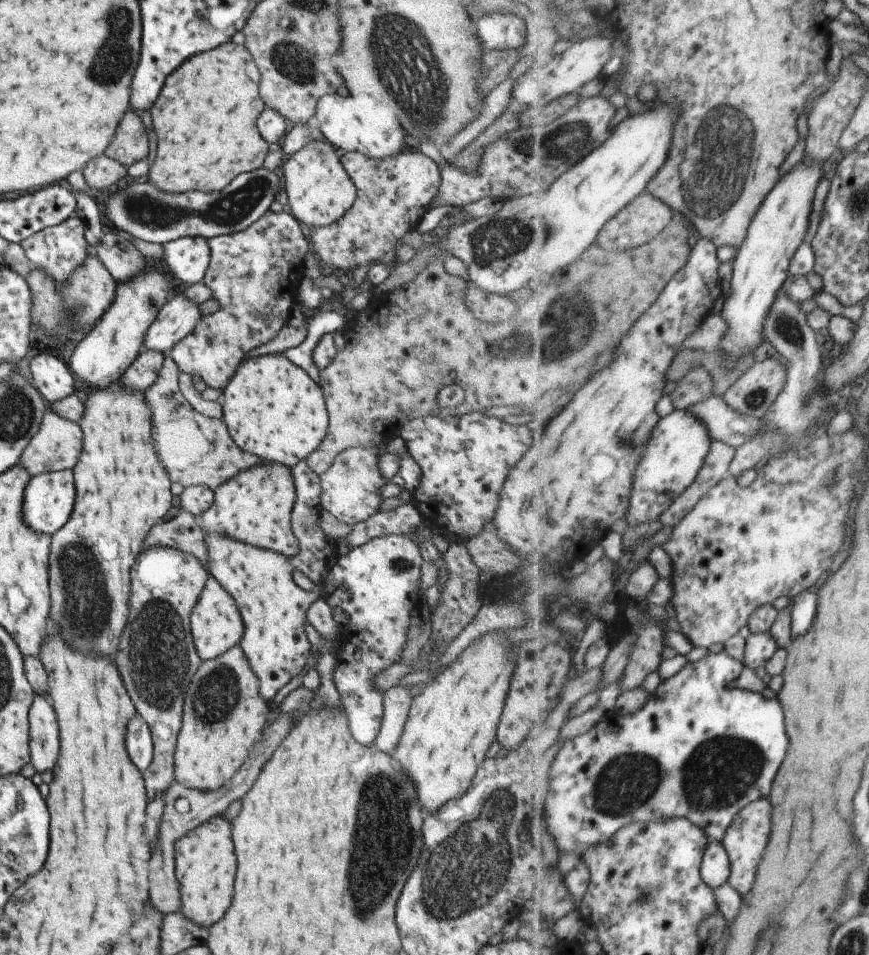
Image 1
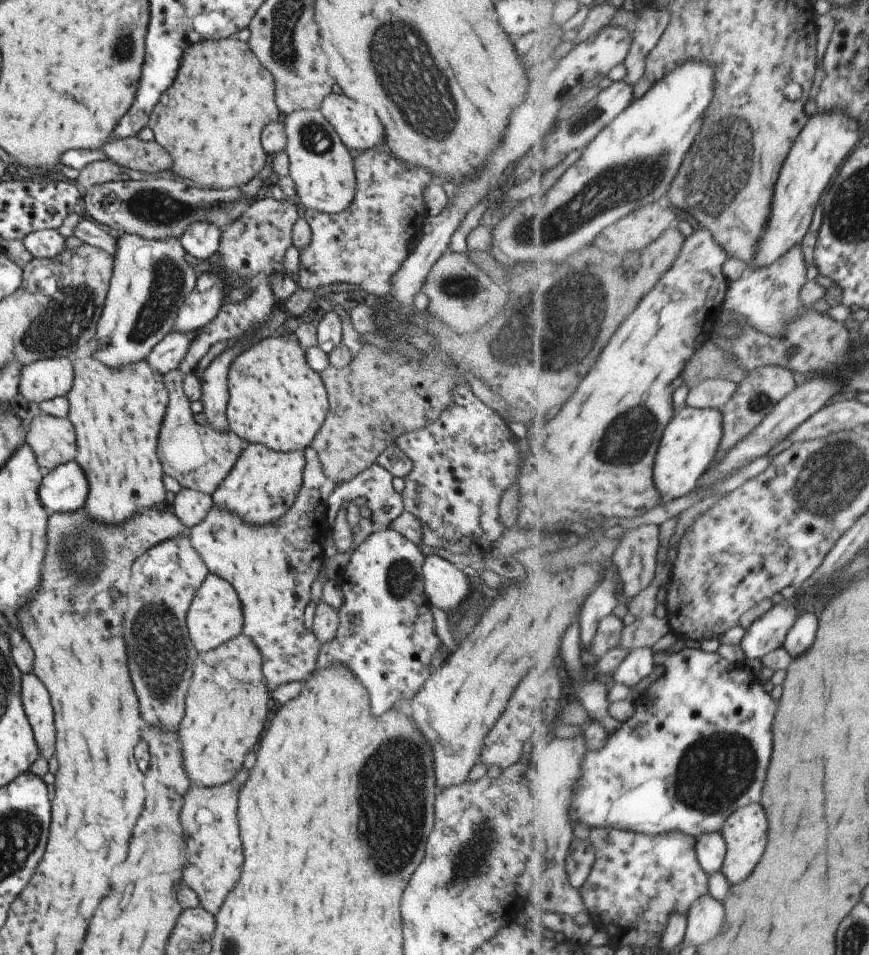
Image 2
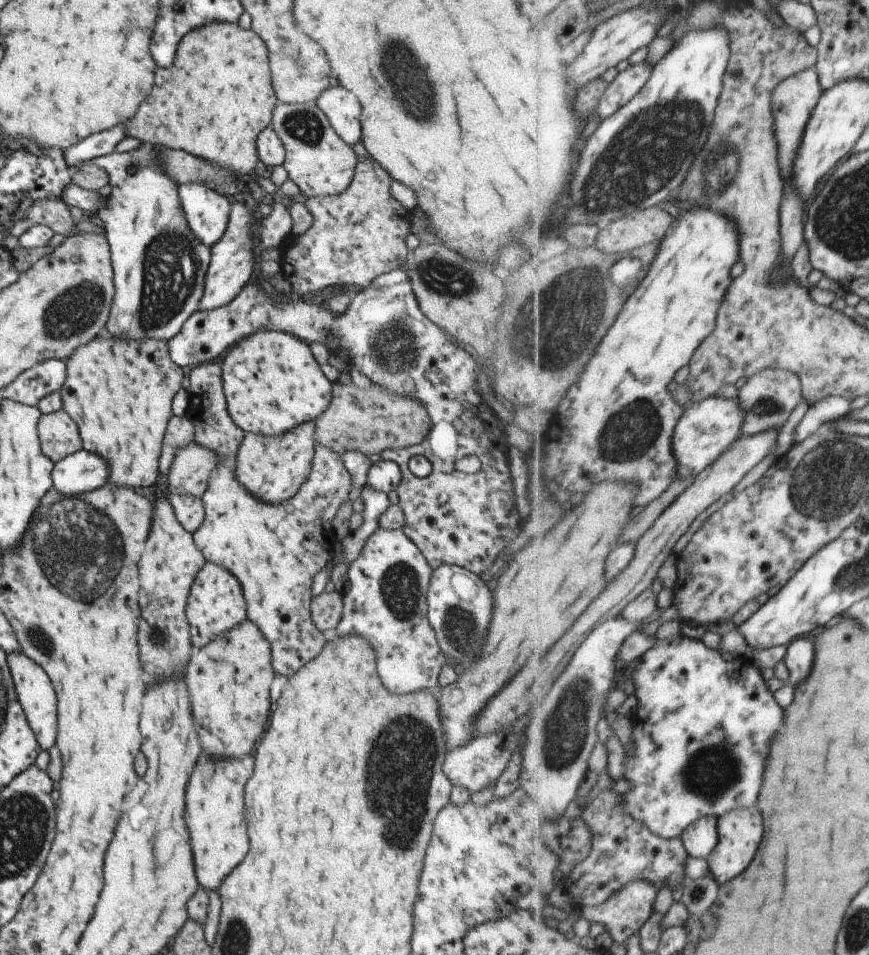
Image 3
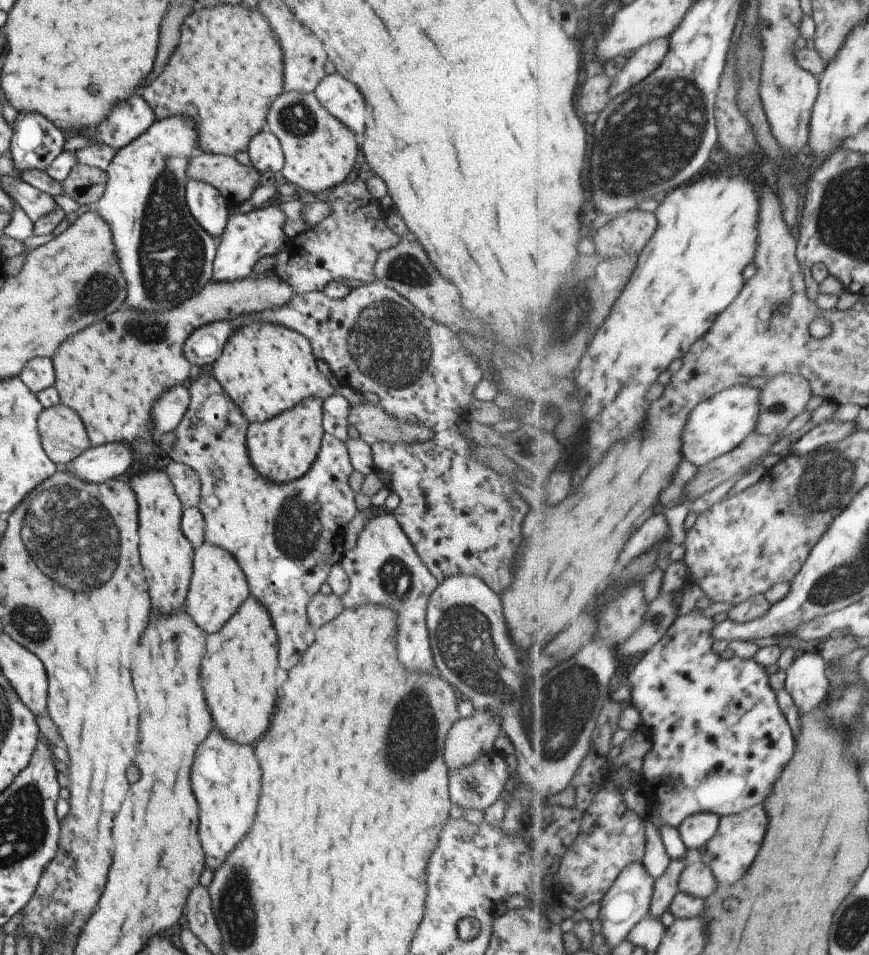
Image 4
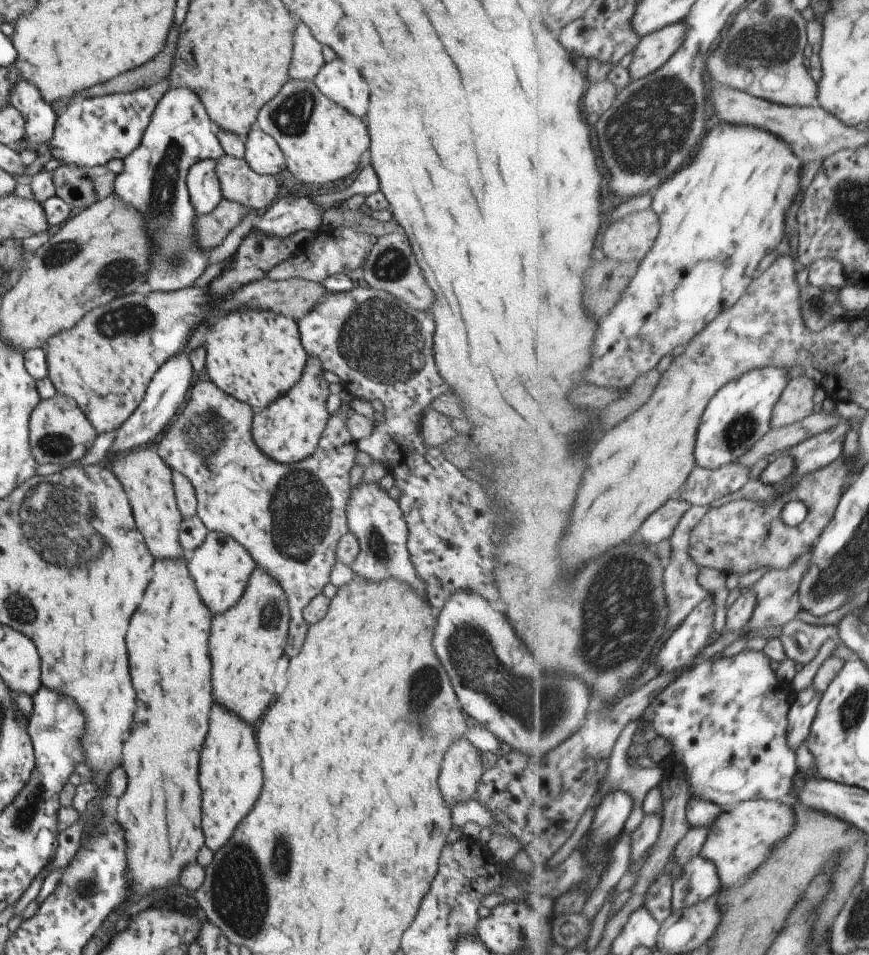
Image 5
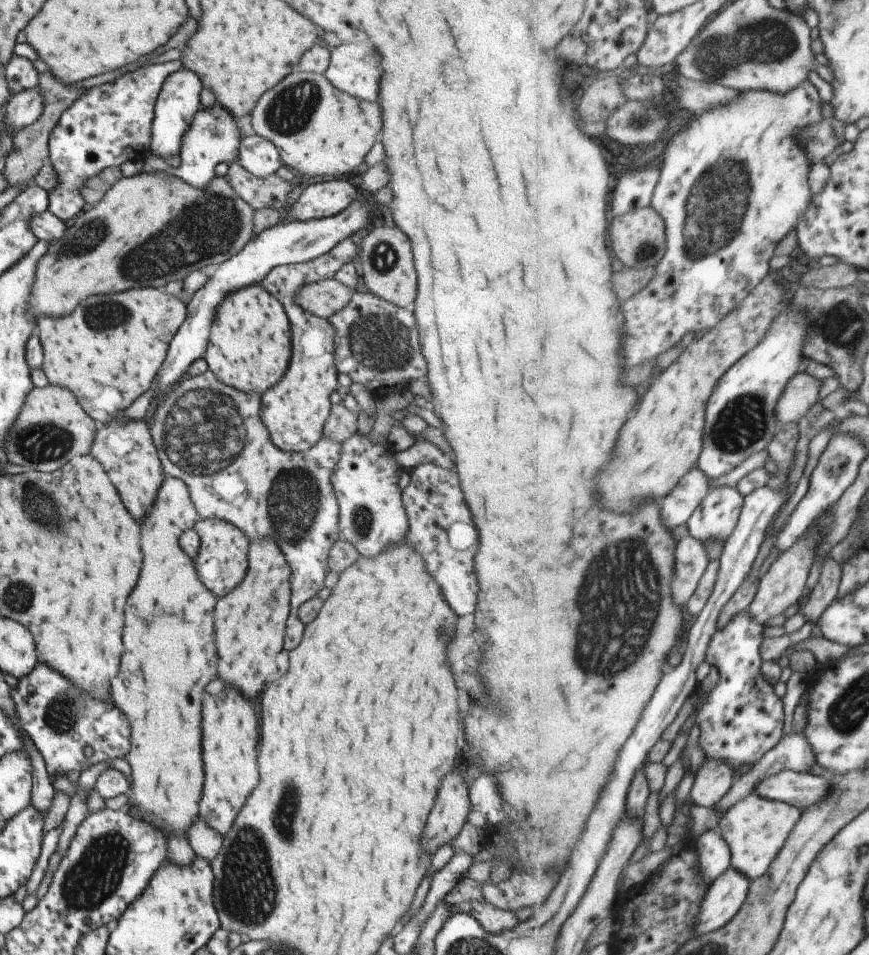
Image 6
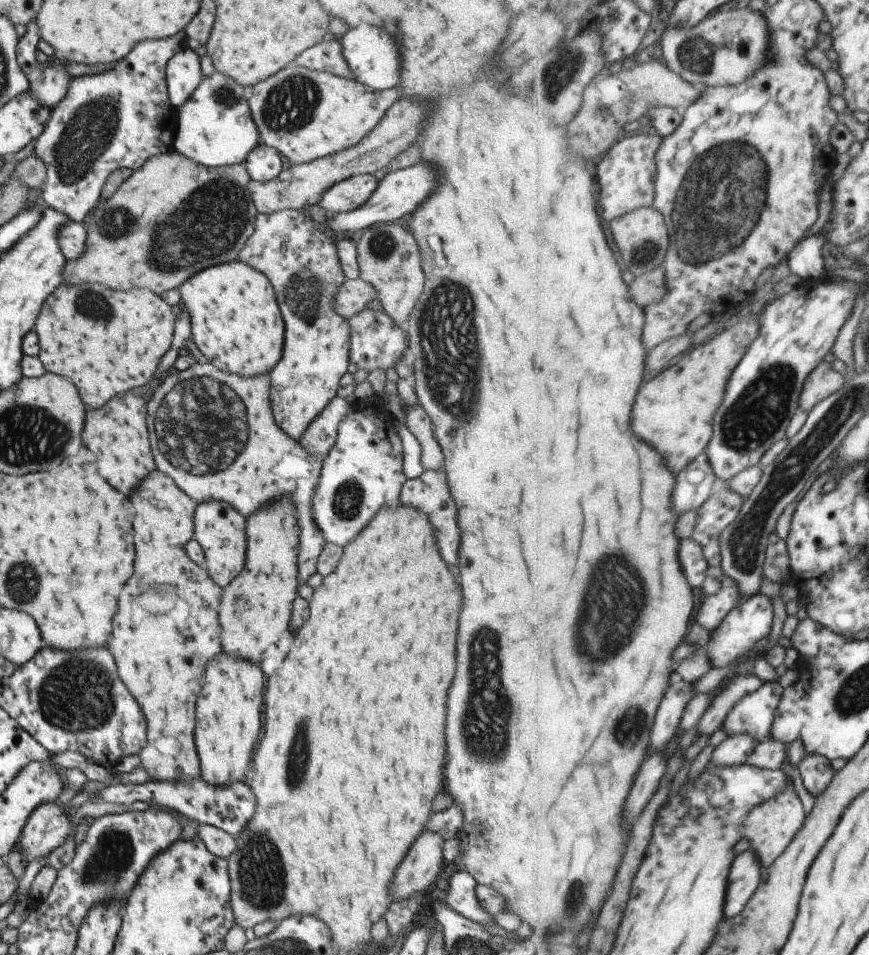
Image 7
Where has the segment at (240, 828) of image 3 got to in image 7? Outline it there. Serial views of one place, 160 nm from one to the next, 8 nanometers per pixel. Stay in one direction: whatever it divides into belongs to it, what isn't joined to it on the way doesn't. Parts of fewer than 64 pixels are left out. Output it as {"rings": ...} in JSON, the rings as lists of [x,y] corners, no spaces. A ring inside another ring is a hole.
{"rings":[[[219,652],[204,668],[201,692],[195,704],[193,742],[201,766],[200,778],[206,783],[223,785],[245,781],[245,770],[261,732],[259,710],[265,687],[260,666],[237,656]]]}

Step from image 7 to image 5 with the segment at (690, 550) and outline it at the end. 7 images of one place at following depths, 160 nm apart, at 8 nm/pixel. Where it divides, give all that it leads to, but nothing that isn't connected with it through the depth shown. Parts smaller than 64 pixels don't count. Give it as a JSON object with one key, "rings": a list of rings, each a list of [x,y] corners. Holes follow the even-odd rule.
{"rings":[[[693,505],[689,512],[685,513],[685,516],[680,520],[678,527],[670,538],[670,558],[666,562],[664,570],[664,579],[666,584],[666,595],[668,596],[669,603],[669,616],[668,616],[668,628],[675,628],[693,612],[693,609],[703,602],[710,594],[699,584],[699,572],[701,567],[696,563],[696,560],[690,553],[690,542],[692,532],[695,527],[702,522],[706,512],[710,510],[711,506],[702,507],[699,505]]]}

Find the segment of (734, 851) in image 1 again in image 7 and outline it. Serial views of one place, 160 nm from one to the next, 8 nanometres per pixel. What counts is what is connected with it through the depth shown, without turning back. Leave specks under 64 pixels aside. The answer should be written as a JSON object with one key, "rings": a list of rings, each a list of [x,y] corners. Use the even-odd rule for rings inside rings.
{"rings":[[[792,784],[783,789],[777,796],[764,800],[748,814],[748,818],[744,822],[743,840],[749,839],[751,841],[750,849],[757,853],[762,868],[771,866],[785,852],[785,849],[792,844],[797,833],[803,828],[807,817],[803,802],[797,796]]]}

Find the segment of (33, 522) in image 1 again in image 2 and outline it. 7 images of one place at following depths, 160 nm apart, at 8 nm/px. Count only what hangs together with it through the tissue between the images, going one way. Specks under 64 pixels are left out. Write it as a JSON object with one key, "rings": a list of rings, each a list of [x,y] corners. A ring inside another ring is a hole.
{"rings":[[[74,460],[64,462],[43,474],[37,494],[49,514],[68,513],[84,506],[88,482]]]}

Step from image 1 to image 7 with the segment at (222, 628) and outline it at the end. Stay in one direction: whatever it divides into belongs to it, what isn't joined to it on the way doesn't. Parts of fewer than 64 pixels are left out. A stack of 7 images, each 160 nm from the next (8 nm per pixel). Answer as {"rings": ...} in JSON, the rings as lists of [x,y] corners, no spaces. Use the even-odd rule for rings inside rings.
{"rings":[[[208,500],[196,505],[193,516],[193,536],[203,549],[203,568],[213,582],[223,588],[244,567],[246,555],[245,519],[226,502]]]}

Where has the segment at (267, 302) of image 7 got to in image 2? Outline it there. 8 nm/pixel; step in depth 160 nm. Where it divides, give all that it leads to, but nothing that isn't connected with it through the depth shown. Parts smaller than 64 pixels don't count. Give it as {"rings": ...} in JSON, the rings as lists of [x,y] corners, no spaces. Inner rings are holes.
{"rings":[[[270,336],[245,347],[229,365],[227,375],[228,399],[226,421],[235,436],[246,443],[261,443],[276,451],[303,450],[311,442],[326,418],[328,398],[320,373],[313,371],[305,361],[305,351],[295,336]]]}

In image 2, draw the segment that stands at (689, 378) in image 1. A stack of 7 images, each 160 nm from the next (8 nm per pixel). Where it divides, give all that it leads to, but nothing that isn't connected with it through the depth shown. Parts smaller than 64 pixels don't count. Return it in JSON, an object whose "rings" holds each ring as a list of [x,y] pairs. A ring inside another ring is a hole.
{"rings":[[[707,379],[689,390],[686,405],[699,408],[721,409],[733,398],[739,384],[726,379]]]}

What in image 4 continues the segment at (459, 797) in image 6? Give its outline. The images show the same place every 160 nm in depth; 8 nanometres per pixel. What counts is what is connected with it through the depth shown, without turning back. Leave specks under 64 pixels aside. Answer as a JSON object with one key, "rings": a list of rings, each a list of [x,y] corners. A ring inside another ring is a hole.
{"rings":[[[473,711],[469,717],[458,719],[443,742],[446,770],[470,765],[476,758],[491,753],[499,727],[500,721],[492,711]]]}

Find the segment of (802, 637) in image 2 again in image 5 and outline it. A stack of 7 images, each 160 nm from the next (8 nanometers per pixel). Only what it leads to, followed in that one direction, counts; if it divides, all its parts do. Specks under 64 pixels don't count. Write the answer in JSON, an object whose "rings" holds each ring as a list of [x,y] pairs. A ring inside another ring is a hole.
{"rings":[[[809,686],[792,698],[792,709],[789,711],[788,743],[795,751],[803,746],[810,737],[813,721],[823,692],[815,691]]]}

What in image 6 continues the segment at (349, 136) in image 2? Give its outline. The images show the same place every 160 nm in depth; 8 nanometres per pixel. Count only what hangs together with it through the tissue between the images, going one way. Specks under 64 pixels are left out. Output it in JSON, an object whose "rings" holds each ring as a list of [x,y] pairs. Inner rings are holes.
{"rings":[[[371,42],[365,44],[339,44],[331,50],[329,68],[325,78],[341,92],[353,94],[361,100],[377,100],[377,76],[381,76],[381,58],[373,50]]]}

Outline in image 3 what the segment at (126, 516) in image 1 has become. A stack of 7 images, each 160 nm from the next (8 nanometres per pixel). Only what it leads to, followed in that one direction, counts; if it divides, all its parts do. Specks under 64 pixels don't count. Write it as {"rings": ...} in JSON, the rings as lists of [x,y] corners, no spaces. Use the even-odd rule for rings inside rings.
{"rings":[[[101,332],[76,346],[66,358],[65,378],[59,390],[62,409],[76,422],[81,449],[102,456],[108,462],[107,485],[143,488],[150,493],[158,475],[157,458],[161,439],[172,416],[172,398],[185,384],[186,371],[170,359],[168,342],[149,336],[136,341]]]}

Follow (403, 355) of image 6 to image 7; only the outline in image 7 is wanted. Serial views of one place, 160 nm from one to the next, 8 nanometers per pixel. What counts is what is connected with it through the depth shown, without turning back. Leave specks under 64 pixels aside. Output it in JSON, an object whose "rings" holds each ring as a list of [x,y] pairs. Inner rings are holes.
{"rings":[[[365,308],[359,314],[352,316],[348,323],[350,324],[348,355],[357,364],[357,369],[367,370],[367,372],[374,368],[386,370],[392,367],[395,360],[407,349],[399,335],[398,327],[393,325],[391,318],[385,313]]]}

